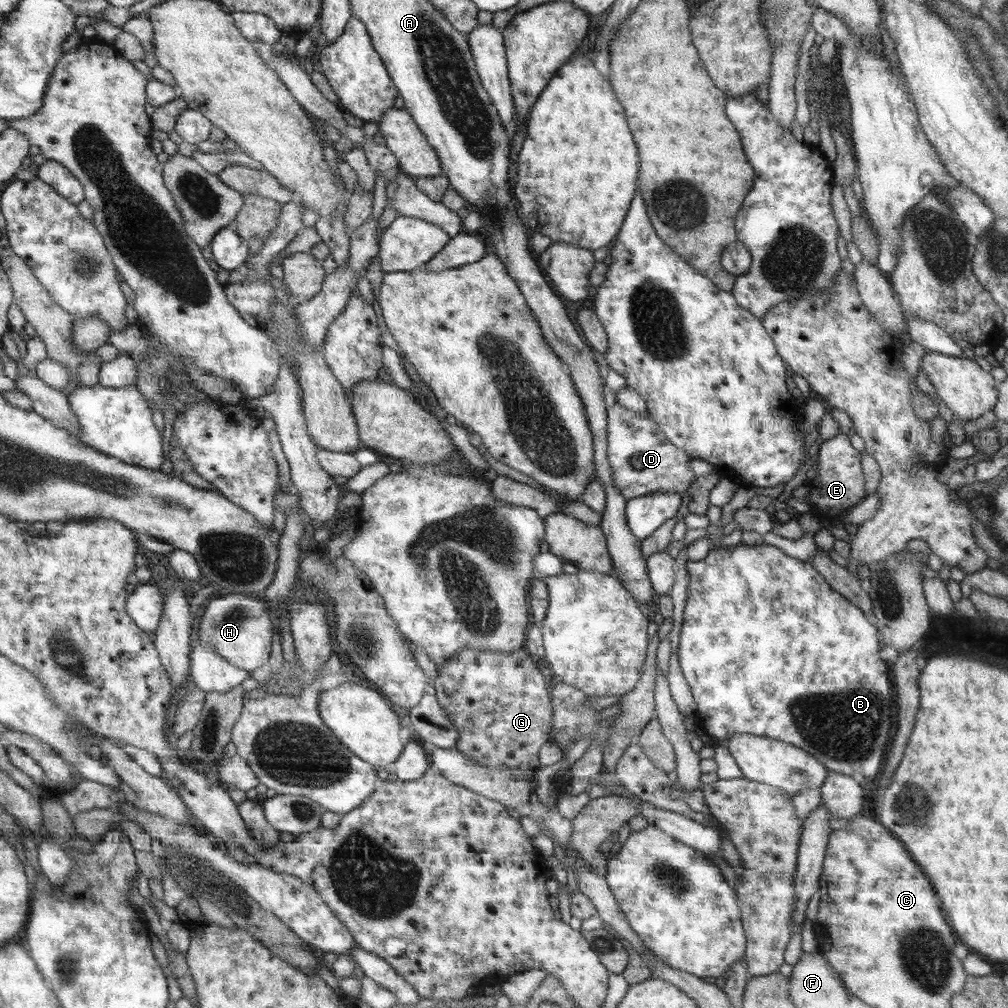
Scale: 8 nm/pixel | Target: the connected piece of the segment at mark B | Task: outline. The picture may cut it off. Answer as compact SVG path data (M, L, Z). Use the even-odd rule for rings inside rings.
M744 543L734 548L722 548L722 550L710 550L704 560L686 560L688 569L688 596L686 596L685 610L681 630L679 631L678 661L690 686L692 696L696 701L696 712L692 723L721 743L728 742L736 734L756 734L774 738L779 742L789 743L791 746L808 751L814 758L819 759L832 772L859 776L865 781L872 782L884 769L884 754L889 752L890 728L894 724L896 708L888 708L894 704L892 694L892 680L890 670L884 660L880 660L880 640L878 640L877 626L870 624L868 616L855 606L845 595L838 593L829 585L829 581L810 563L805 563L786 555L781 549L767 543L752 546Z

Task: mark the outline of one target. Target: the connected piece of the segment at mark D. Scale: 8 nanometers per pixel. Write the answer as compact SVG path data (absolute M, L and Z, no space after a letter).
M620 404L607 410L607 454L614 486L626 500L654 492L686 492L696 475L690 469L690 456L666 438L658 423L646 413L635 413Z

